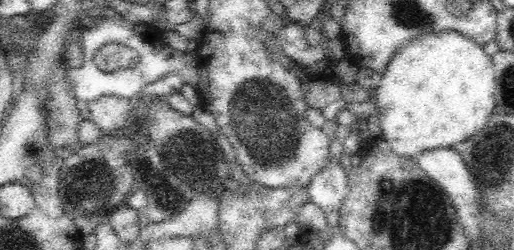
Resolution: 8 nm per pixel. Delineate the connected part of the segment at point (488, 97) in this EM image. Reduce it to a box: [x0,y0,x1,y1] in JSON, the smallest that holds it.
[373,31,496,159]

